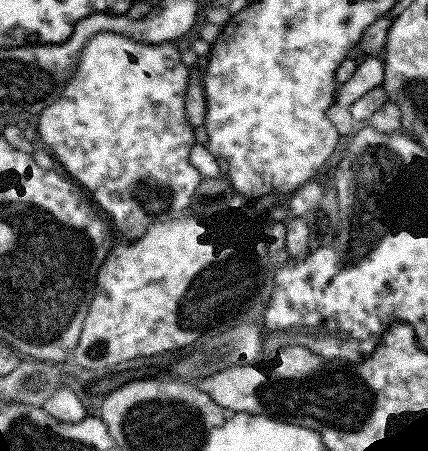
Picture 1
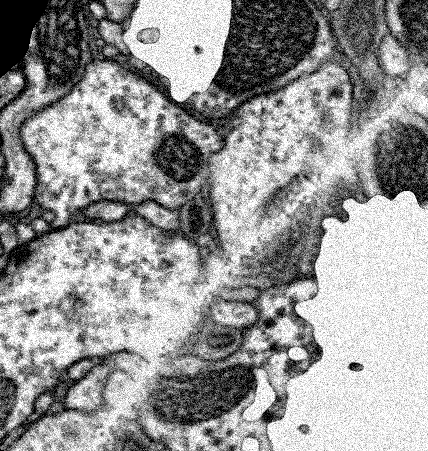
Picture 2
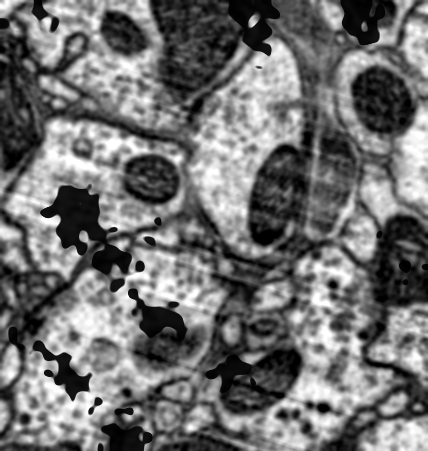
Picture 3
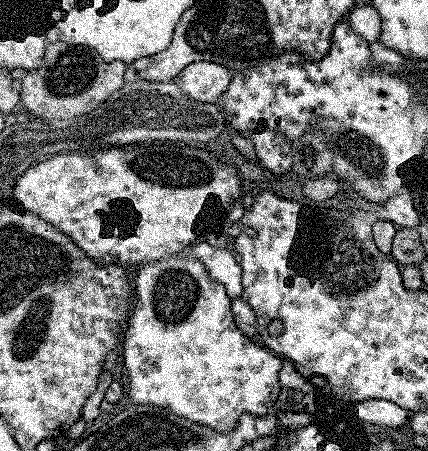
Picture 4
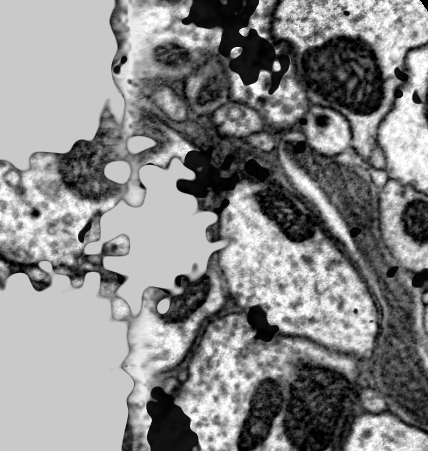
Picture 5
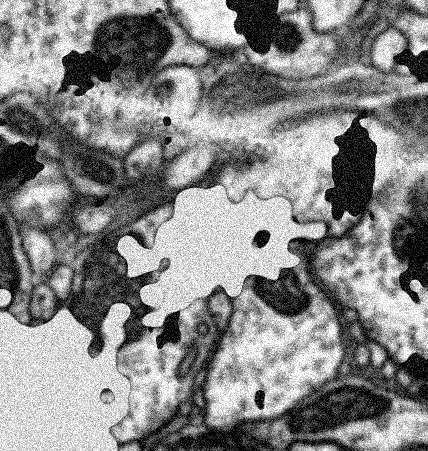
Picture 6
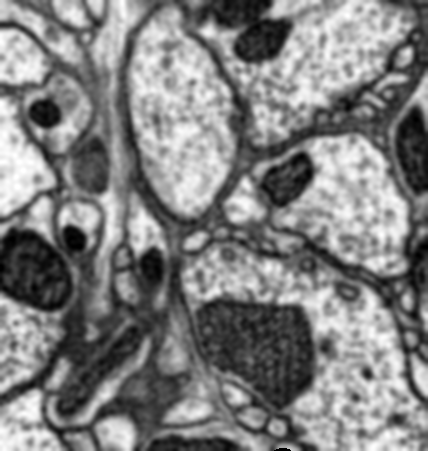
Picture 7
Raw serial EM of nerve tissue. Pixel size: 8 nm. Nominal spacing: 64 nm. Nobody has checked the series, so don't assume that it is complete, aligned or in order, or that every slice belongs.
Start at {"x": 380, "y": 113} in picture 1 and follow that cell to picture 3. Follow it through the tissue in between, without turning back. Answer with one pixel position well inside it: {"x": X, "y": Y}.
{"x": 202, "y": 416}

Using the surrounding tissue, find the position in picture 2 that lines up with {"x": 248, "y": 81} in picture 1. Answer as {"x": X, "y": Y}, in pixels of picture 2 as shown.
{"x": 78, "y": 267}

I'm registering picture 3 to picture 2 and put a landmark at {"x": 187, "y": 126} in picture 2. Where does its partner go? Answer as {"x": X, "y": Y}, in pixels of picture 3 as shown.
{"x": 154, "y": 147}

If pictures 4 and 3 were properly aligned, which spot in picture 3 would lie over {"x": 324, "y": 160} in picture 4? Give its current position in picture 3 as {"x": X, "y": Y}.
{"x": 265, "y": 344}

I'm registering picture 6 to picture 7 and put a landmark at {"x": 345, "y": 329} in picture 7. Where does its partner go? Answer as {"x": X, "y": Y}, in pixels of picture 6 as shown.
{"x": 145, "y": 375}

